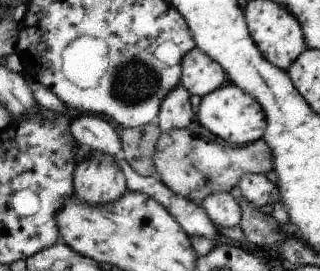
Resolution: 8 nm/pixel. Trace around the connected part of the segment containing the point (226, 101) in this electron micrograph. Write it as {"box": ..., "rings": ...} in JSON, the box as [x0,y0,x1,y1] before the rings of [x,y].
{"box":[196,82,268,146],"rings":[[[232,82],[226,83],[226,86],[218,87],[208,96],[202,97],[196,115],[202,126],[213,131],[215,135],[218,135],[218,138],[238,144],[238,146],[249,145],[254,140],[261,140],[268,128],[267,116],[261,103]]]}

